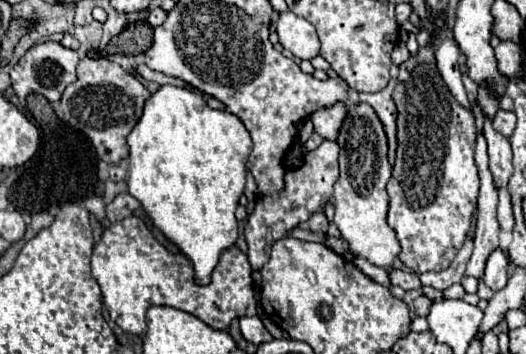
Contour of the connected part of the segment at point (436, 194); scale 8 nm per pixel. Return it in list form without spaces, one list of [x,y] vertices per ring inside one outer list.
[[[435,41],[419,49],[417,55],[409,57],[399,65],[399,83],[393,91],[393,99],[399,111],[397,117],[397,159],[393,165],[393,177],[387,183],[389,193],[389,227],[395,229],[401,253],[399,259],[413,269],[417,275],[427,271],[443,271],[451,265],[459,253],[465,235],[471,229],[471,215],[477,209],[477,167],[473,161],[475,145],[475,117],[463,105],[453,101],[449,89],[441,81],[437,61],[435,61]]]

